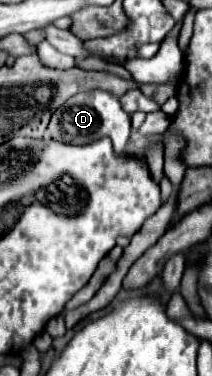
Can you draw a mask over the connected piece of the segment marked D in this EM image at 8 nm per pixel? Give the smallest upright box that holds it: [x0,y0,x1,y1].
[48,89,130,153]

